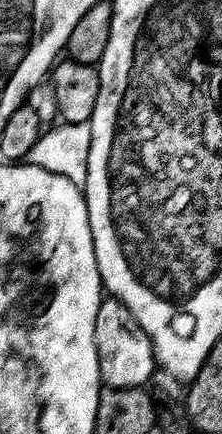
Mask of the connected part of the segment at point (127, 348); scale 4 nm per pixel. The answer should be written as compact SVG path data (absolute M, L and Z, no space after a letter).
M104 297L97 308L97 320L93 328L93 340L97 344L99 380L104 387L133 388L146 387L151 373L157 370L155 345L151 338L137 324L137 320L117 298Z

